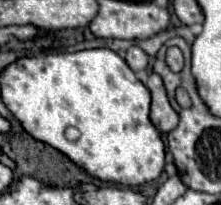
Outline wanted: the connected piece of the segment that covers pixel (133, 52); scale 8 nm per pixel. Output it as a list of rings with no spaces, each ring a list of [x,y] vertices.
[[[133,45],[133,47],[129,47],[127,49],[127,57],[125,57],[125,61],[129,63],[129,67],[133,69],[133,71],[139,71],[139,69],[147,69],[147,53],[141,49],[141,47],[137,47],[137,45]]]

